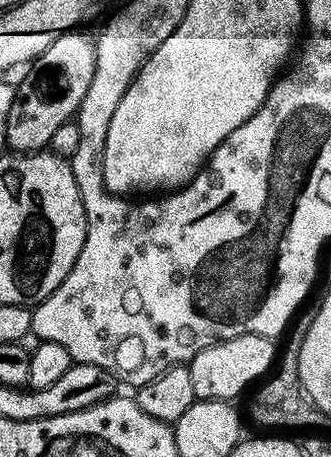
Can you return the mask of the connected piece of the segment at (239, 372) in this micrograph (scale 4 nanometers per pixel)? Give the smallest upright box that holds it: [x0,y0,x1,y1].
[188,334,276,400]

